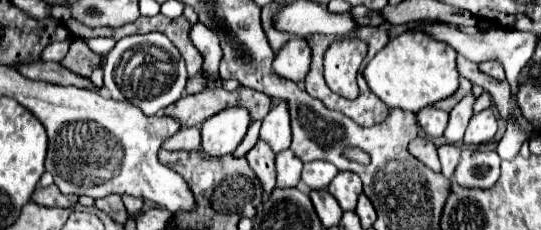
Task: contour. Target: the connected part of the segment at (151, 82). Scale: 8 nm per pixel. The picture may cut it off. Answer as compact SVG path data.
M157 32L121 38L115 48L105 56L103 72L109 96L113 100L129 100L131 104L139 106L147 116L159 114L169 104L177 102L183 96L187 82L185 62L179 50L163 34Z

